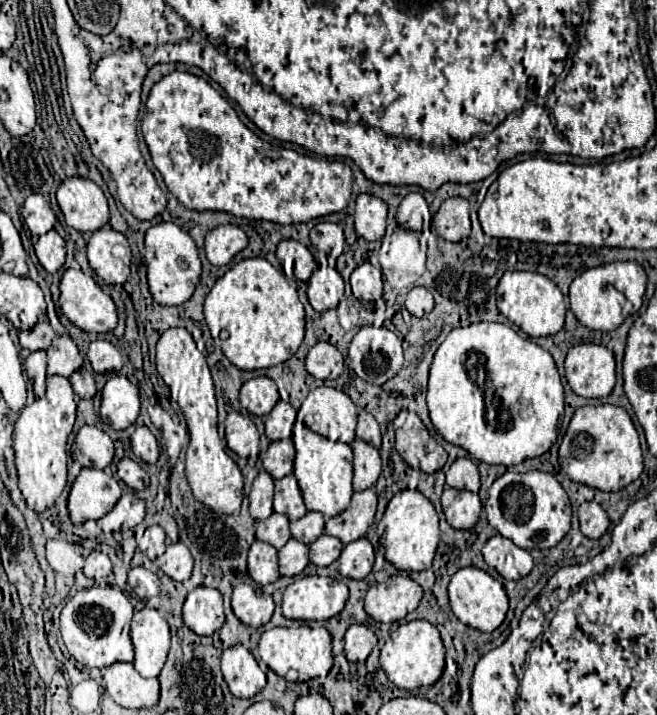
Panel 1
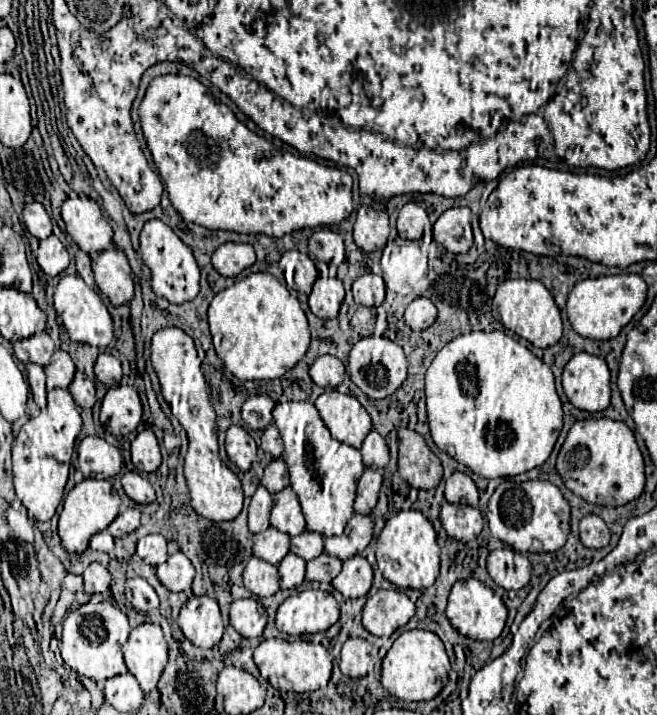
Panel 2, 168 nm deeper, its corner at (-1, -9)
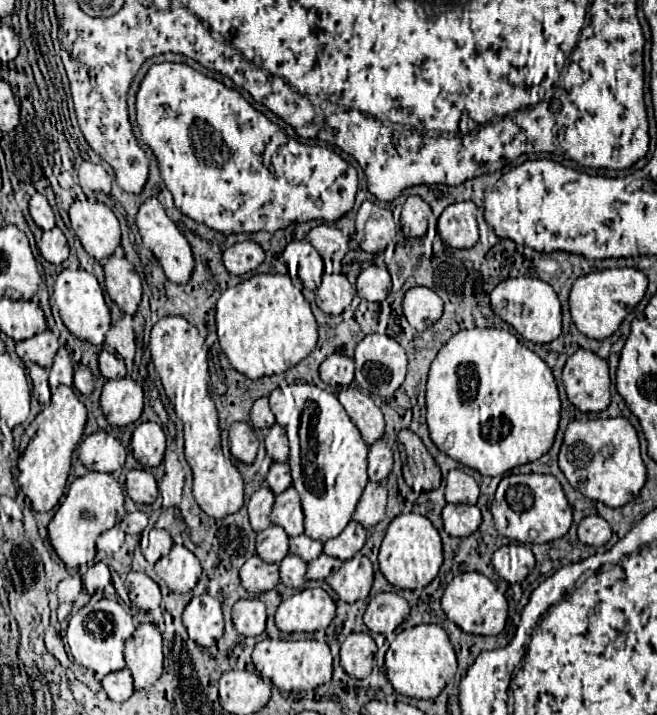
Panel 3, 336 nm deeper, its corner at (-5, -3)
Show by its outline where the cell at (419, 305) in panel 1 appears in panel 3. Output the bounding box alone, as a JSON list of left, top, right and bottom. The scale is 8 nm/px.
[402,287,442,331]

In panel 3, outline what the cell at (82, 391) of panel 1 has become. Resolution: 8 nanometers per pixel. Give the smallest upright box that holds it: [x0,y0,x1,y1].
[74,363,94,395]

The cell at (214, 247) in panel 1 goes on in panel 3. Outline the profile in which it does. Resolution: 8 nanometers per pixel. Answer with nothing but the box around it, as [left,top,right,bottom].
[224,241,264,275]

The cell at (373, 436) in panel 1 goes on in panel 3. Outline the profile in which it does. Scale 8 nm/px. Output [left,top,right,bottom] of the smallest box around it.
[368,439,392,481]

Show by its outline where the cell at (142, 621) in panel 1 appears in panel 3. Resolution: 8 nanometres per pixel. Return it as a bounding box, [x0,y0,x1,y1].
[124,623,162,689]

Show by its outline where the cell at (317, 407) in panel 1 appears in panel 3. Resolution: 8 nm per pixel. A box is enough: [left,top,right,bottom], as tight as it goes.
[336,387,384,445]

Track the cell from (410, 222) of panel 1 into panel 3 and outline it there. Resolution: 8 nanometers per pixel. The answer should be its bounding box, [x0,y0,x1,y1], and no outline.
[402,195,432,237]

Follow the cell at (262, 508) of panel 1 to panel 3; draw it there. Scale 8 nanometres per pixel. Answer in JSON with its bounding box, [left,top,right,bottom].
[248,485,274,531]

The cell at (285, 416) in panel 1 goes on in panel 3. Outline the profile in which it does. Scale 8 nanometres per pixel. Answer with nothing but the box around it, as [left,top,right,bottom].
[266,425,288,461]

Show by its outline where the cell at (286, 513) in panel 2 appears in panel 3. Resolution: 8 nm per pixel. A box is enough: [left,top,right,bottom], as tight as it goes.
[270,487,304,537]

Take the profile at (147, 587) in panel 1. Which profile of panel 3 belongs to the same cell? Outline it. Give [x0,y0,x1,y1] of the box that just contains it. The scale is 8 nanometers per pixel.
[126,571,162,611]

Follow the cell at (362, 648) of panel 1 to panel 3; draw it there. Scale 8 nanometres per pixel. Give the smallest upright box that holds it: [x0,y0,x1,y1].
[340,633,376,679]

